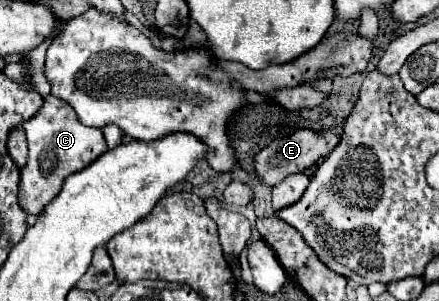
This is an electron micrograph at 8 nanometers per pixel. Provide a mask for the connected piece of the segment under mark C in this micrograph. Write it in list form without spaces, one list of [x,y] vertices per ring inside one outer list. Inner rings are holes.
[[[47,95],[37,115],[23,123],[29,141],[29,159],[27,165],[21,169],[21,183],[19,183],[19,203],[23,211],[39,215],[43,207],[55,199],[61,191],[65,177],[75,171],[81,171],[91,161],[95,161],[101,153],[107,151],[107,143],[103,139],[101,129],[87,127],[75,119],[75,111],[67,107],[61,99]]]

